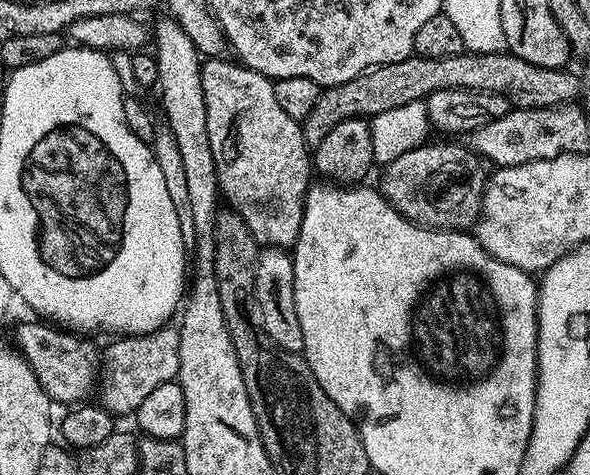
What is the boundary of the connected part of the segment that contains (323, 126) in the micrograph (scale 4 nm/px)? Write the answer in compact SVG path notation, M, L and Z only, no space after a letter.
M465 50L462 51L460 55L445 57L431 57L414 54L407 58L403 58L403 62L391 62L390 64L381 64L378 68L369 68L363 74L351 78L351 82L343 82L342 84L334 84L326 87L313 107L311 114L305 117L303 127L308 139L316 142L324 138L327 134L327 130L331 130L331 126L339 126L339 122L343 122L344 120L356 120L358 118L372 118L382 114L384 111L394 110L395 107L405 106L408 103L415 103L417 101L424 101L425 97L430 96L435 90L447 90L448 88L470 88L471 90L479 90L480 92L494 92L500 96L506 96L513 108L544 108L550 104L560 103L566 97L564 96L565 92L569 92L573 88L573 76L569 73L569 70L566 70L565 68L544 68L543 66L535 66L523 58L510 54L508 51L483 54L482 52L470 52Z

